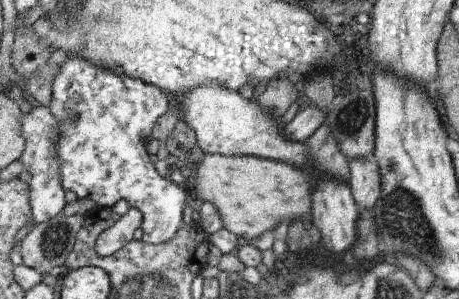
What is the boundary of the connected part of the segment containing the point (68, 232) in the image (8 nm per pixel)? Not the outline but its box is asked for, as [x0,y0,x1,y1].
[18,215,82,274]

